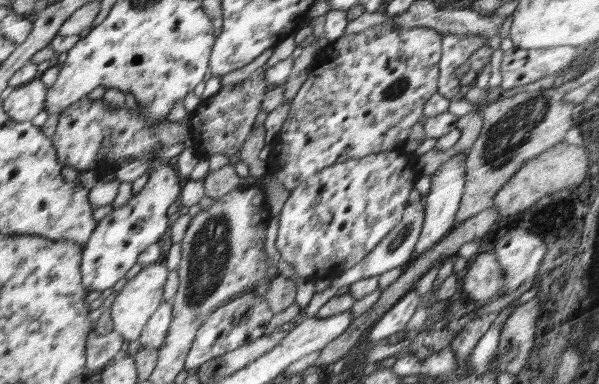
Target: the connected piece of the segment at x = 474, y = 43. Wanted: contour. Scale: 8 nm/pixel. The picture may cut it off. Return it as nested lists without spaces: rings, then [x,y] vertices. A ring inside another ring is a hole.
[[[443,33],[442,44],[442,62],[439,63],[441,70],[439,75],[438,92],[451,100],[456,97],[460,84],[452,84],[452,76],[456,72],[456,68],[461,64],[466,64],[468,58],[472,56],[472,52],[476,52],[478,48],[487,46],[488,39],[484,35],[456,35],[452,33]]]

